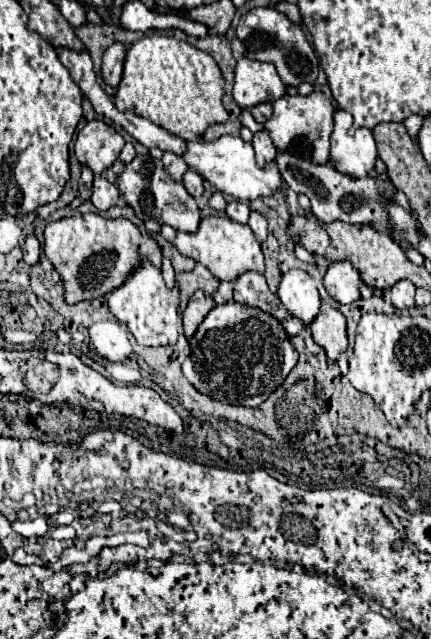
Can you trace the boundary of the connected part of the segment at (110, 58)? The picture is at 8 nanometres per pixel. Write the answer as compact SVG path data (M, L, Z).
M115 42L113 46L109 46L103 54L103 64L101 64L101 76L105 80L107 86L111 86L113 90L117 88L119 80L121 80L121 72L123 72L123 56L125 56L125 46Z

